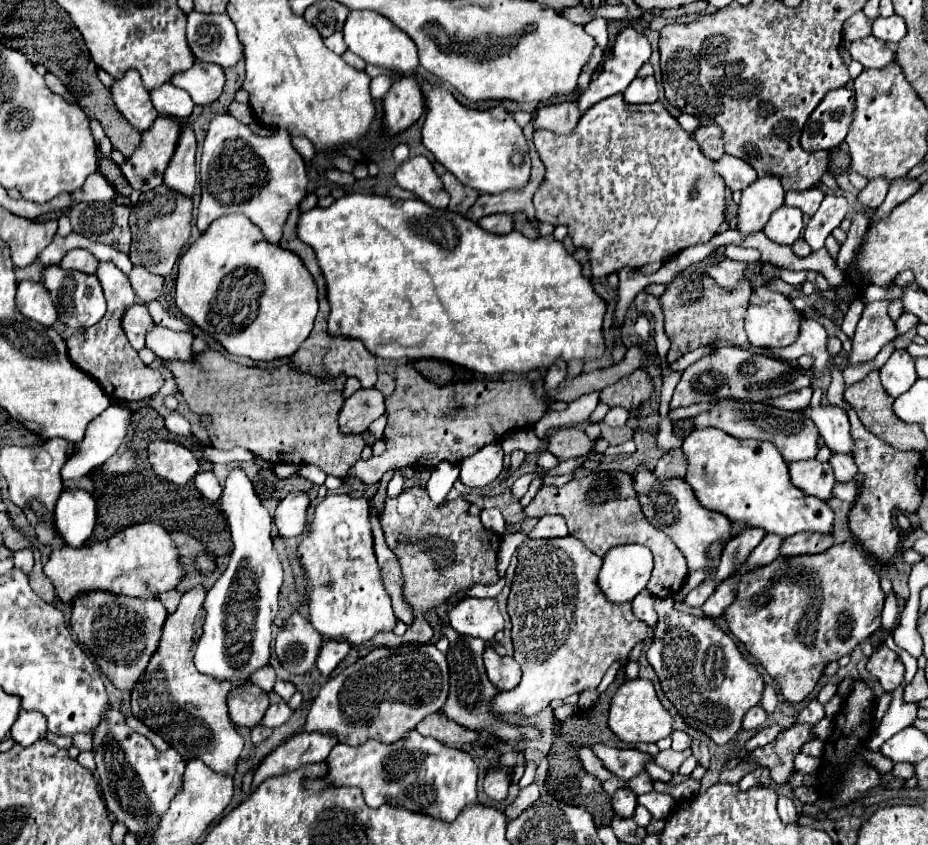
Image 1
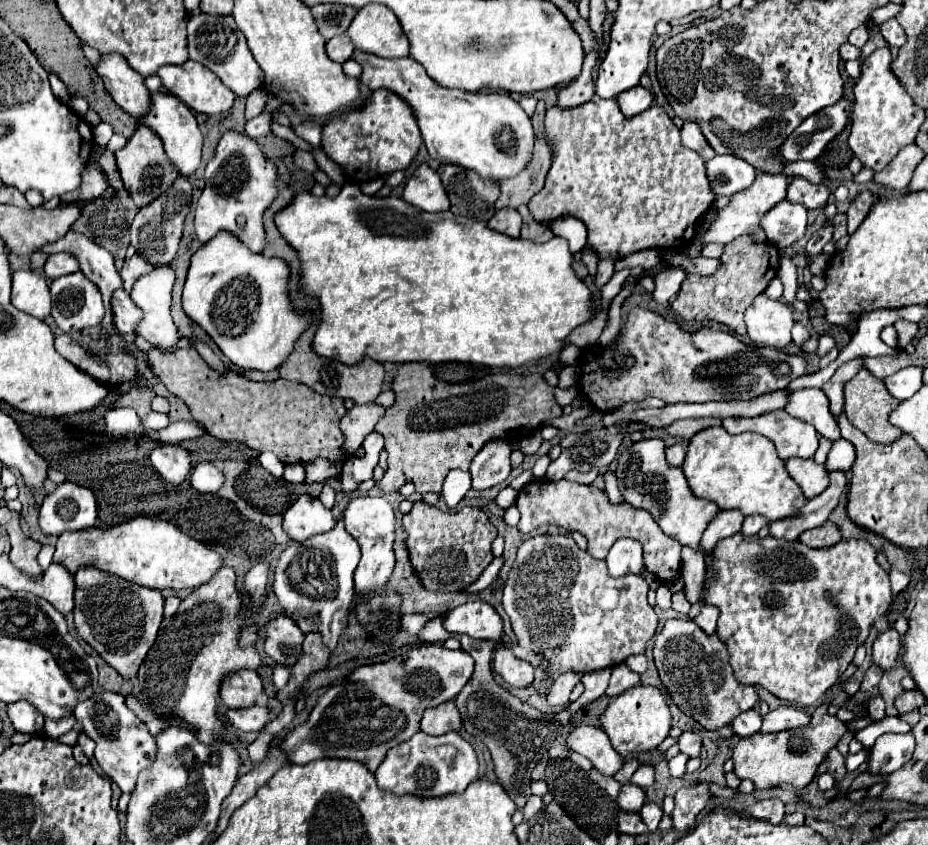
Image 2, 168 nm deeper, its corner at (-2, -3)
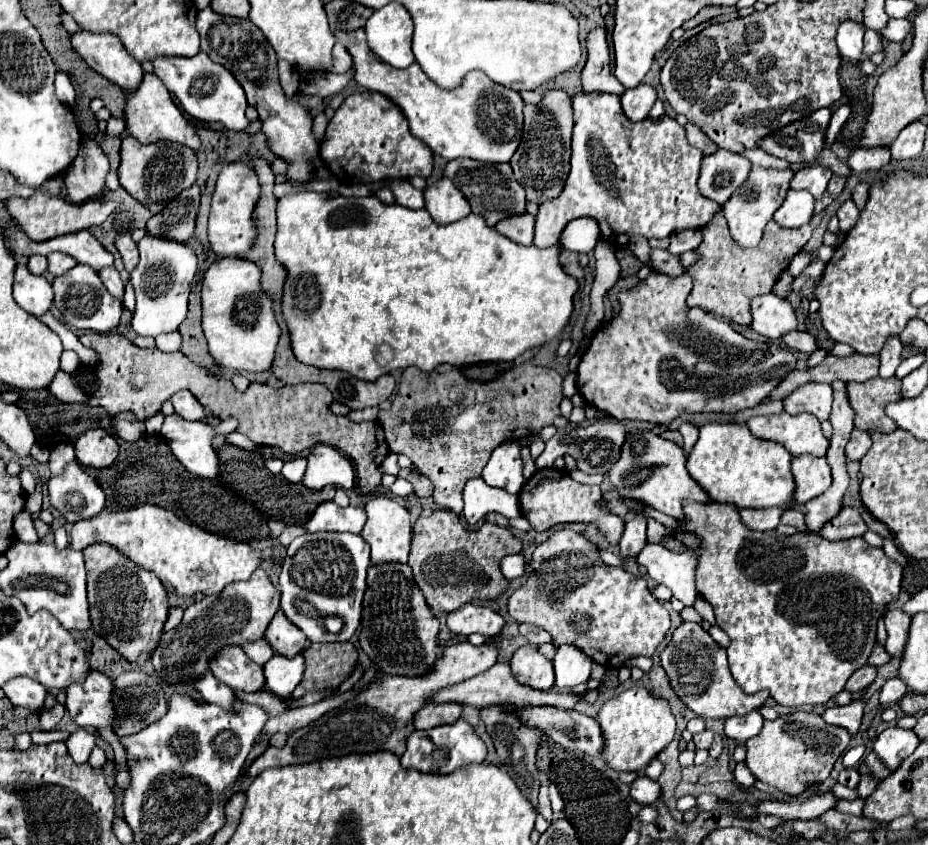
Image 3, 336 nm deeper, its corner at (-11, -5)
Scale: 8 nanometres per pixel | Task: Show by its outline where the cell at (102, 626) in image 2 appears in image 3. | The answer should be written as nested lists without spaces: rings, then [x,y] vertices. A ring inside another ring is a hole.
[[[89,544],[83,554],[87,566],[87,594],[93,630],[131,664],[143,666],[163,636],[163,624],[169,612],[167,592],[161,580],[151,570],[131,562],[111,544]]]

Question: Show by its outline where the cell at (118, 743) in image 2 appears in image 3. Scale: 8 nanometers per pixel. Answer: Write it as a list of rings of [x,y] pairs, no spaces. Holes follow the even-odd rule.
[[[89,670],[83,682],[73,682],[67,686],[67,702],[71,718],[85,728],[113,726],[113,706],[111,706],[113,684],[111,678]]]

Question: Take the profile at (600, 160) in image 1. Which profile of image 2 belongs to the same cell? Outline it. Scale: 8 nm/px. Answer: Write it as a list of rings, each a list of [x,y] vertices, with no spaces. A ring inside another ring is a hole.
[[[594,96],[590,102],[578,106],[578,108],[572,108],[572,110],[566,110],[562,112],[560,108],[550,108],[546,112],[546,120],[544,120],[544,128],[546,128],[546,140],[550,142],[552,146],[552,166],[548,170],[548,176],[546,176],[546,182],[544,182],[544,188],[530,200],[528,208],[532,212],[532,216],[538,220],[538,222],[544,222],[544,220],[556,220],[556,218],[564,218],[564,216],[574,216],[578,220],[584,222],[586,230],[588,230],[588,244],[586,248],[596,254],[600,260],[604,258],[610,258],[610,260],[620,260],[620,258],[626,258],[634,252],[640,252],[640,250],[648,250],[648,248],[654,248],[654,250],[660,250],[660,252],[676,252],[676,248],[684,248],[686,244],[690,244],[694,240],[694,230],[696,230],[696,224],[698,224],[698,218],[712,206],[716,194],[710,190],[710,182],[708,182],[708,176],[706,176],[706,166],[704,166],[704,160],[682,146],[680,142],[680,130],[674,126],[674,122],[670,120],[670,116],[666,114],[666,110],[662,106],[652,106],[648,108],[646,112],[642,114],[636,114],[634,118],[626,118],[622,112],[620,112],[620,106],[618,106],[618,100],[616,98],[598,98]]]

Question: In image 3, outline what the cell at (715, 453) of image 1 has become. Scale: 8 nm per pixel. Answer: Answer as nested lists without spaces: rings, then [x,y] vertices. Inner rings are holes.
[[[709,422],[701,426],[699,440],[687,458],[687,470],[713,502],[735,504],[737,508],[771,508],[793,500],[791,458],[785,446],[755,438],[747,424]]]

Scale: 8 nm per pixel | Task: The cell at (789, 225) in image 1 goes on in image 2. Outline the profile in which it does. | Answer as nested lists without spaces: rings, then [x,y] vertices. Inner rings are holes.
[[[782,200],[762,218],[762,228],[768,242],[778,250],[784,250],[798,242],[806,232],[806,208],[802,204],[792,204]]]

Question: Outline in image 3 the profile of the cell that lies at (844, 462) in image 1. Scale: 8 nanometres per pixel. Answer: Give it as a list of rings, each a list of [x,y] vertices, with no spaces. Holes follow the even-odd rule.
[[[853,430],[851,432],[851,438],[845,446],[845,454],[847,454],[847,460],[861,460],[867,450],[871,448],[871,434],[865,432],[865,430]]]

